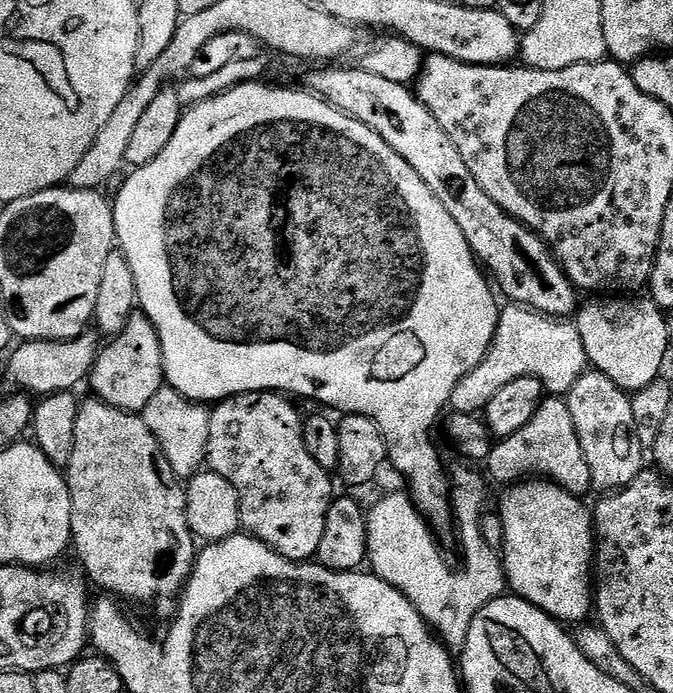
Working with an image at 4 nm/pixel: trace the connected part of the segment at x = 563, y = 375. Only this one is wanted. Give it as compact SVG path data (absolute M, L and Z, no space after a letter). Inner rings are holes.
M509 303L501 307L500 317L488 353L470 374L466 374L454 386L450 405L452 412L471 416L483 413L484 407L502 390L518 378L533 376L541 380L553 397L568 393L574 382L586 370L588 355L582 346L582 334L578 334L575 323L568 318L553 318L534 312L530 308Z

